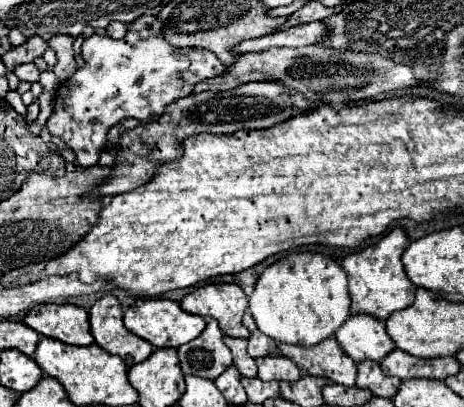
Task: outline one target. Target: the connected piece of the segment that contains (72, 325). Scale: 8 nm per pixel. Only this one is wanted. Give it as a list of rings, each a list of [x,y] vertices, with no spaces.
[[[37,304],[23,320],[35,332],[73,346],[93,344],[89,312],[75,304]]]

